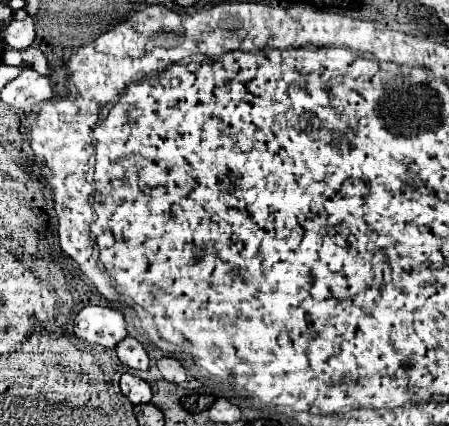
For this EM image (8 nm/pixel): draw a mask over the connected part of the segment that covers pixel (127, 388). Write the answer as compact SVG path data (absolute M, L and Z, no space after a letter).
M127 372L121 376L121 392L131 400L131 404L151 402L151 386L135 374Z

